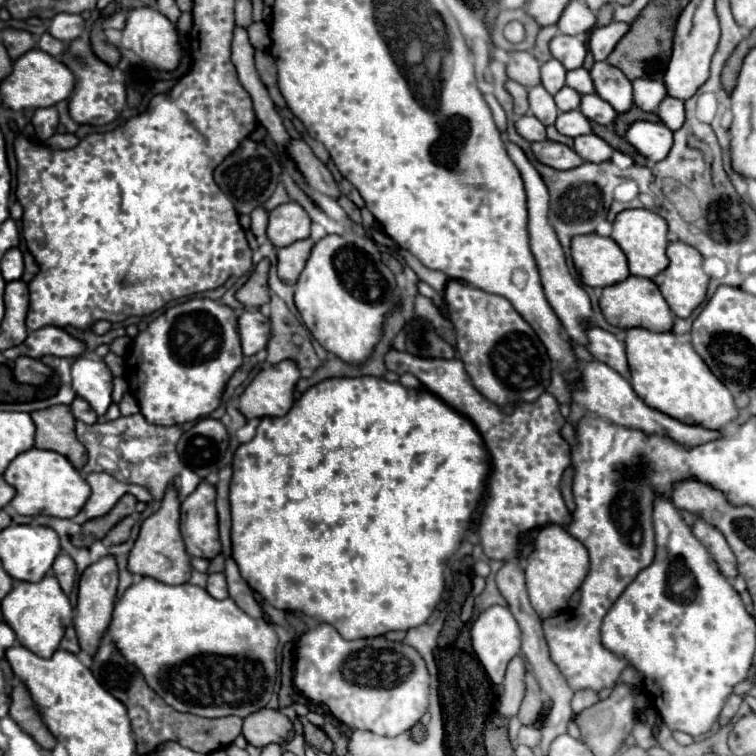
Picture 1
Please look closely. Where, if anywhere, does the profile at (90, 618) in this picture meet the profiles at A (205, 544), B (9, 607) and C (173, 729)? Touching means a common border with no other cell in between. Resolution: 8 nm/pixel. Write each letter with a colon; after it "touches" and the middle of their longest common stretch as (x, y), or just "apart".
A: apart
B: touches (73, 617)
C: touches (98, 648)

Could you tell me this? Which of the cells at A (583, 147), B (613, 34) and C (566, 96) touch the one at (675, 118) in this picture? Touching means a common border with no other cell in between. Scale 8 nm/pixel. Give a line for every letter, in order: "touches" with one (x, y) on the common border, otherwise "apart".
A: apart
B: apart
C: apart

